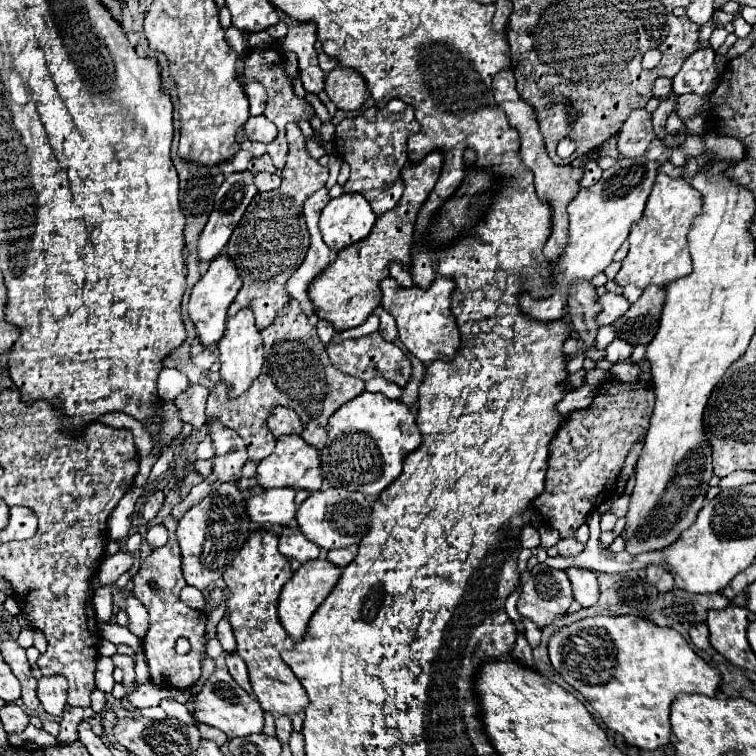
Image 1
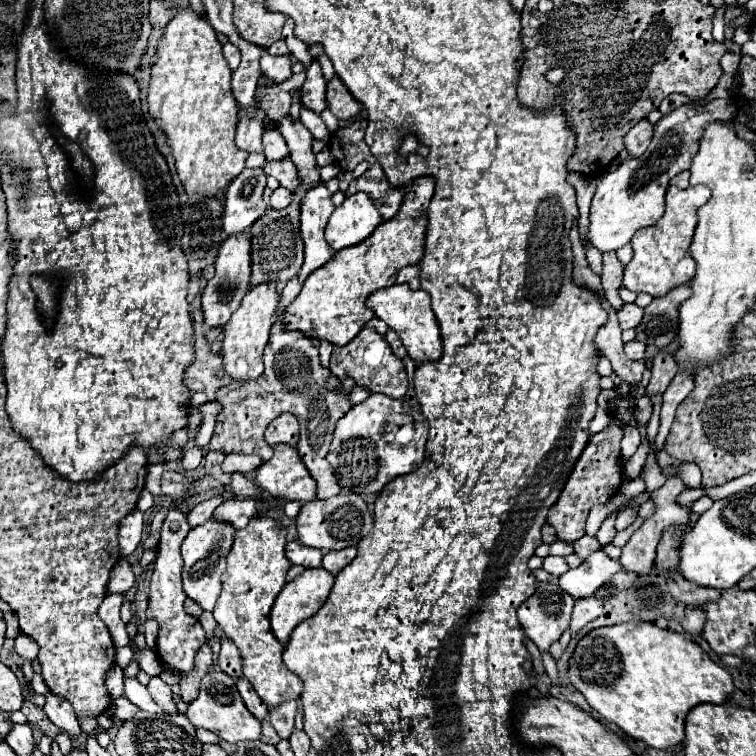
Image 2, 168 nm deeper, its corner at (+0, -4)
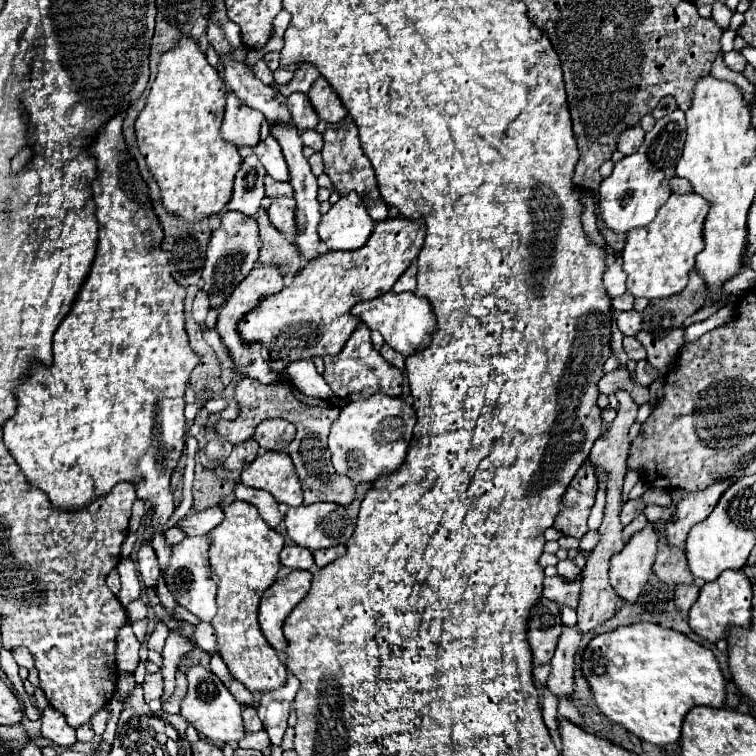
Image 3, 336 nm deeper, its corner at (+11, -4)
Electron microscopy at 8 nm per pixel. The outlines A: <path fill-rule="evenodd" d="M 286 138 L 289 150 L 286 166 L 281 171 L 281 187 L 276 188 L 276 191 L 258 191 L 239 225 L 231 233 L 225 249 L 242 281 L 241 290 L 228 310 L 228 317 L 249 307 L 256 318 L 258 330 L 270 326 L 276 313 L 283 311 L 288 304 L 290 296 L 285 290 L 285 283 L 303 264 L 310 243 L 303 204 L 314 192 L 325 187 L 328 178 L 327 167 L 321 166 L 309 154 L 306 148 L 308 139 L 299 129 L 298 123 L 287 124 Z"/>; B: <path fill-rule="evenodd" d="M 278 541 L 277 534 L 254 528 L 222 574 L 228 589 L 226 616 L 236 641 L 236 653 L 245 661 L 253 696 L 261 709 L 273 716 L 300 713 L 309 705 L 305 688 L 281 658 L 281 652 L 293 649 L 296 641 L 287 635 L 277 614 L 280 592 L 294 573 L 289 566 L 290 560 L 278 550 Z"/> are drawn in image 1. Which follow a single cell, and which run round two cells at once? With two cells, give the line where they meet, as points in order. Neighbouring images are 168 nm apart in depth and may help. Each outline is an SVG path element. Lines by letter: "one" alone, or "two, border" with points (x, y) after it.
A: one
B: one

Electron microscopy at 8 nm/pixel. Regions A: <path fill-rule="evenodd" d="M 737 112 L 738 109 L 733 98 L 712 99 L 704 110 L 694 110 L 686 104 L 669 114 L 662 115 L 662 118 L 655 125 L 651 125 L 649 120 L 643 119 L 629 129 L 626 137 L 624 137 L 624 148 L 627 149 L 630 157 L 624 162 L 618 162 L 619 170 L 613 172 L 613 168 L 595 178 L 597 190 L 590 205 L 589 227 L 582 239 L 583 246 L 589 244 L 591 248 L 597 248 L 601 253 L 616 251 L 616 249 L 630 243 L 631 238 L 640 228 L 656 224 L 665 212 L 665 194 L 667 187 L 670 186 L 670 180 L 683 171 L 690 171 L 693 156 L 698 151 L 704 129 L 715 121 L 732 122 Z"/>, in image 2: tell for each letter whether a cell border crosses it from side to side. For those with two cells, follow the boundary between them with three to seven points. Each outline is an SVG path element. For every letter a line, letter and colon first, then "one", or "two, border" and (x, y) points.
A: two, border (654, 125), (651, 139), (646, 149), (638, 157), (629, 157)

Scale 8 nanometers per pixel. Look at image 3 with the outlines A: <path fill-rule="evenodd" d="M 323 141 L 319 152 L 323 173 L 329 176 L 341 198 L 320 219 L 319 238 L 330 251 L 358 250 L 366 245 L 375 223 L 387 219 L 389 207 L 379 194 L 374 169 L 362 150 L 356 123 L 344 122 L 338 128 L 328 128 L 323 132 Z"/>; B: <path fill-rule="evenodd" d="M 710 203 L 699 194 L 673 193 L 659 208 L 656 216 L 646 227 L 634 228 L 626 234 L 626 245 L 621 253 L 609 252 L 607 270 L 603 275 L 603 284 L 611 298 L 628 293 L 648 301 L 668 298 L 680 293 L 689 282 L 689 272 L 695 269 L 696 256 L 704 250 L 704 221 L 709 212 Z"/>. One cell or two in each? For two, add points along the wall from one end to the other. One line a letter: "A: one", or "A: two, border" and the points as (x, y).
A: two, border (341, 197), (350, 191), (355, 191), (359, 195), (368, 215), (375, 222)
B: two, border (621, 253), (622, 268), (626, 275), (627, 292)

